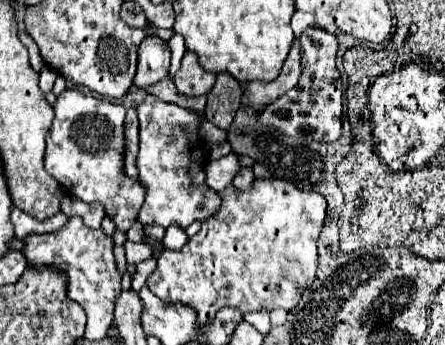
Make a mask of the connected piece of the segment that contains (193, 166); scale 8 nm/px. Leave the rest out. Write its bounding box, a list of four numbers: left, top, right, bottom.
[137,94,221,228]

